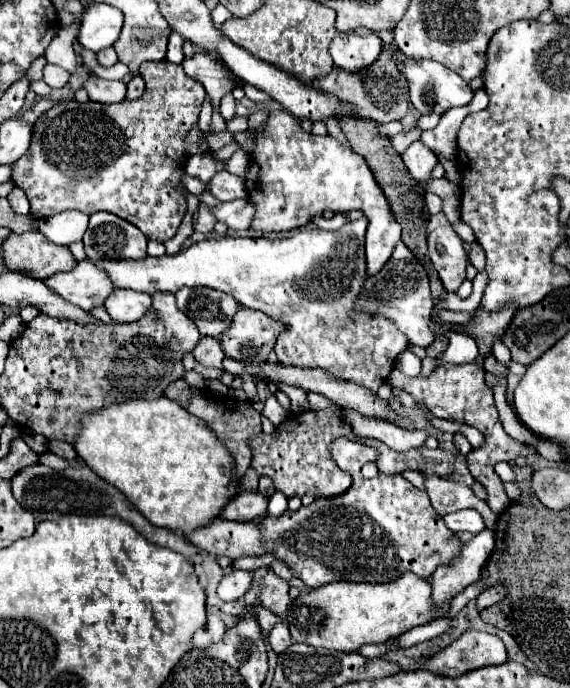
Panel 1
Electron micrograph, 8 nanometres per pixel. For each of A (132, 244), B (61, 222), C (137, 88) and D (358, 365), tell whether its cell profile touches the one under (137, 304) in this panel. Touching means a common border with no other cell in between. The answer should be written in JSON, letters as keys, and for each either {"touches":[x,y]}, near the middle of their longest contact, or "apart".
{"A":"apart","B":"apart","C":"apart","D":{"touches":[134,290]}}

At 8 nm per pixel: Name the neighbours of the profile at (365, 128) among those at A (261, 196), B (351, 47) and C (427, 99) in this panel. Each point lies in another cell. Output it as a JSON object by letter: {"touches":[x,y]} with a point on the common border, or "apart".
{"A":{"touches":[380,189]},"B":"apart","C":"apart"}

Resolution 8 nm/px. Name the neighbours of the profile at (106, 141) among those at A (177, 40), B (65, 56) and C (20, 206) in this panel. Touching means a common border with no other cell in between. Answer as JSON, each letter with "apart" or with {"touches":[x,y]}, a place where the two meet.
{"A":{"touches":[173,62]},"B":"apart","C":{"touches":[25,196]}}

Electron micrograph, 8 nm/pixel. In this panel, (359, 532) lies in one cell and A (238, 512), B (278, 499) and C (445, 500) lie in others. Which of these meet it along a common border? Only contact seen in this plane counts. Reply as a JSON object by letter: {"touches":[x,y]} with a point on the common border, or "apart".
{"A":{"touches":[235,520]},"B":{"touches":[276,516]},"C":{"touches":[431,503]}}

